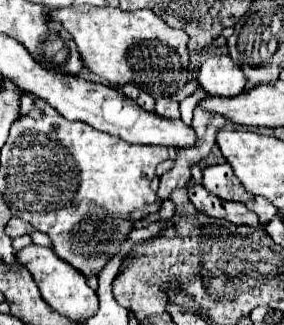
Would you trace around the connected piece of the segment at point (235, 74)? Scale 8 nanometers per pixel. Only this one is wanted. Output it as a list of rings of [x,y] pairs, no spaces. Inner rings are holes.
[[[214,55],[200,65],[198,85],[210,97],[236,97],[244,91],[246,77],[228,55]]]

